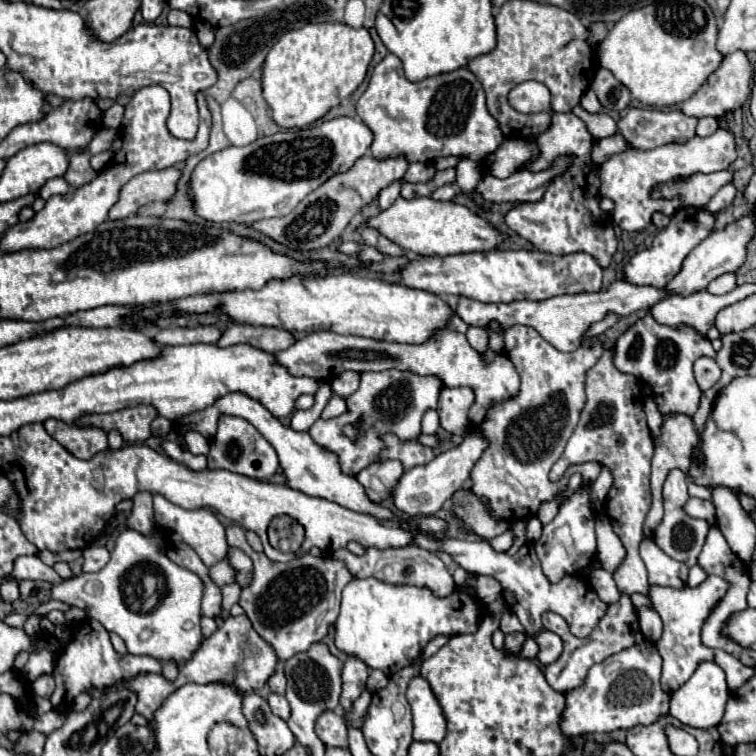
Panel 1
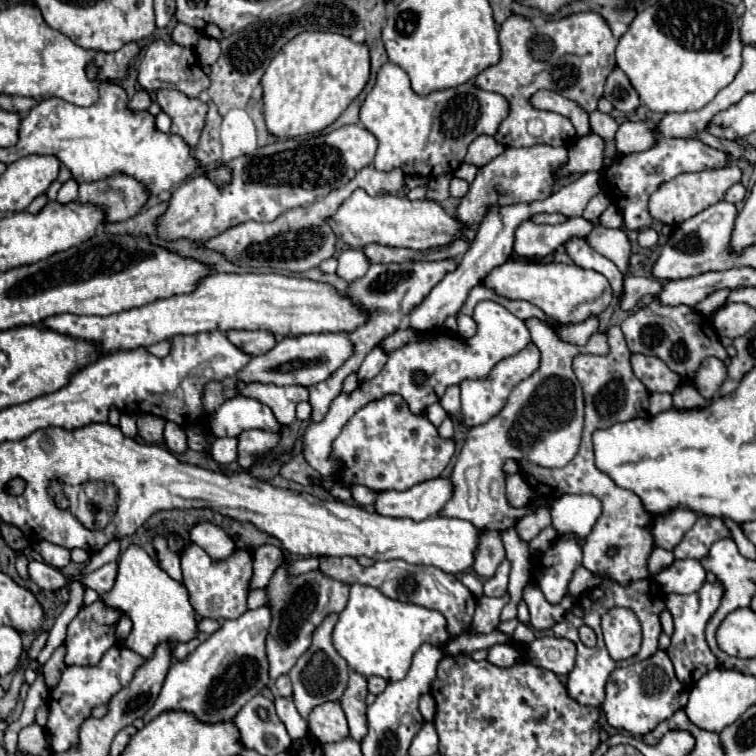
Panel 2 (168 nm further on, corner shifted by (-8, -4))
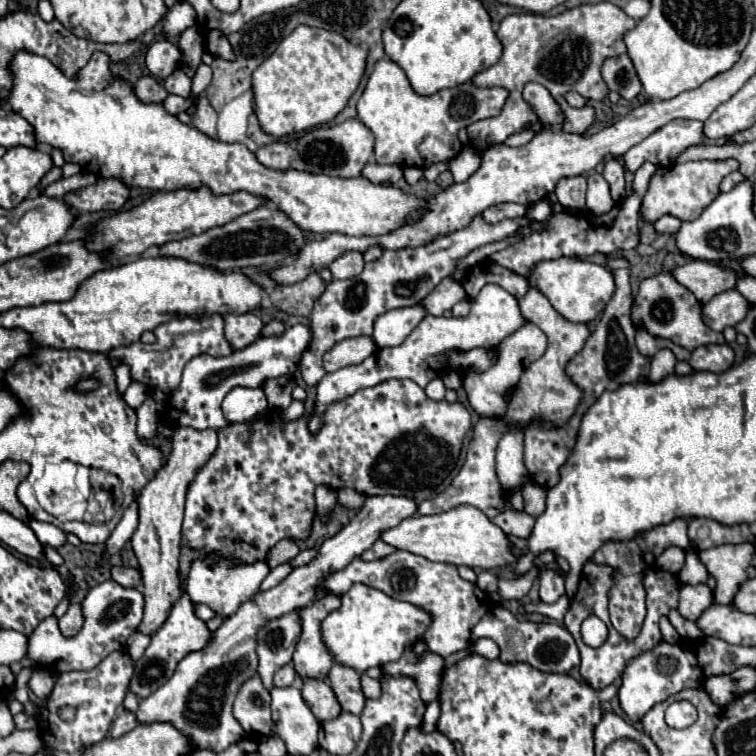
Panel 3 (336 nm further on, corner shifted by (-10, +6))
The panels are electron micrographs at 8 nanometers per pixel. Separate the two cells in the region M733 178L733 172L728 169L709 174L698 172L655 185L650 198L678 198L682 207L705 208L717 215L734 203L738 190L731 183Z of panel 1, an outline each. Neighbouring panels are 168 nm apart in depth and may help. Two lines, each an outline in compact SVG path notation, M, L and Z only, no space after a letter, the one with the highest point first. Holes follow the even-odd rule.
M728 169L703 174L701 172L689 177L668 180L655 185L651 189L650 198L678 198L682 207L704 208L716 192L727 183L731 183L734 175Z
M732 183L725 184L713 195L713 198L711 198L704 208L717 215L720 211L726 209L728 205L734 203L737 191Z

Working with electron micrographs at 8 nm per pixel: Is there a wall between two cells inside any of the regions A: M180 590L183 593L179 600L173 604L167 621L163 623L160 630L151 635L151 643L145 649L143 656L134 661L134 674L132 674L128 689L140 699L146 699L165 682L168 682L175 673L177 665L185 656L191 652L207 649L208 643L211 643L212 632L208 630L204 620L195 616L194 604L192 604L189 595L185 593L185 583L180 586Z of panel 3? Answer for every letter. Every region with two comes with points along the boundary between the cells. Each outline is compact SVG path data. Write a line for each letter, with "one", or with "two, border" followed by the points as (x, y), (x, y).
A: one

